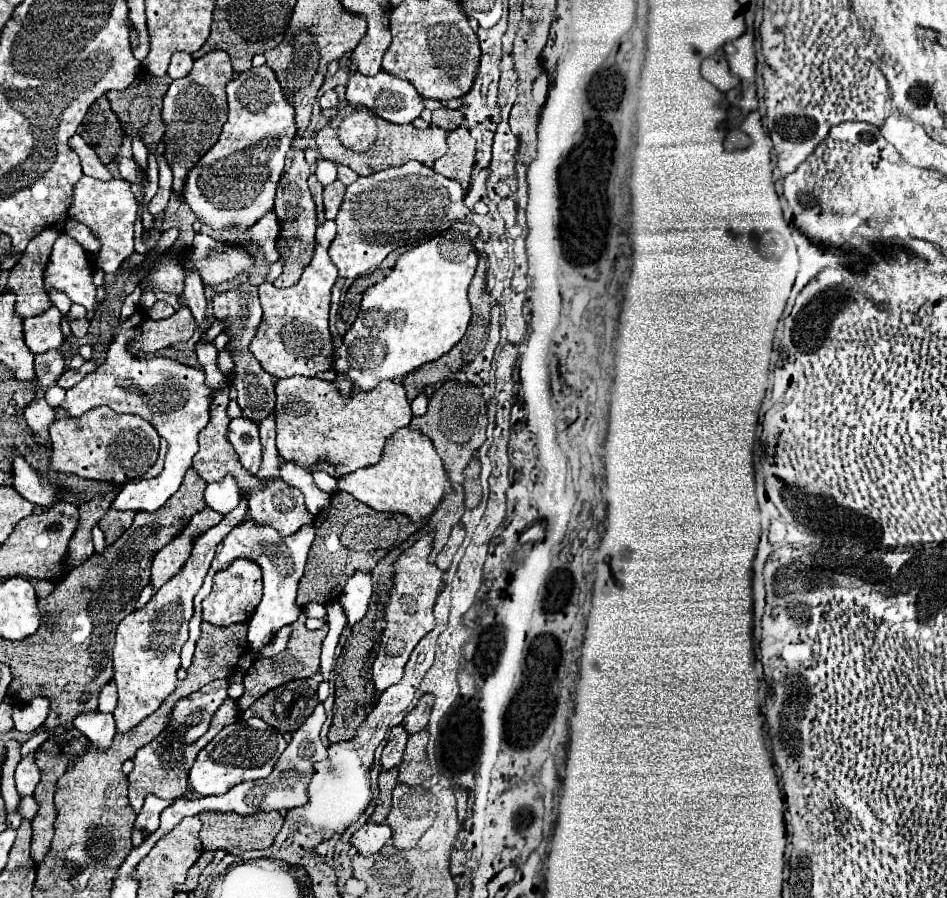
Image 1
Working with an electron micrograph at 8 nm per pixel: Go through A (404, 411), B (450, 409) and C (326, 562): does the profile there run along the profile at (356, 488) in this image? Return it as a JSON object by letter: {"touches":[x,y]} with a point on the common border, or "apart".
{"A":{"touches":[379,459]},"B":{"touches":[434,449]},"C":{"touches":[381,510]}}

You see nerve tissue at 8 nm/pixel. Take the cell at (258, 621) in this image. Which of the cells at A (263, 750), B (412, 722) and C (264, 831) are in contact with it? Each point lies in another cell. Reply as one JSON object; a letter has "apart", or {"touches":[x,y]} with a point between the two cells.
{"A":"apart","B":"apart","C":"apart"}

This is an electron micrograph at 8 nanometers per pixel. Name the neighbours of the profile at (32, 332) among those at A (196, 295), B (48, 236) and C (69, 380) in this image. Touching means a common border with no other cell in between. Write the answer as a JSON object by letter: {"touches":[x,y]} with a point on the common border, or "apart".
{"A":"apart","B":{"touches":[39,313]},"C":"apart"}

